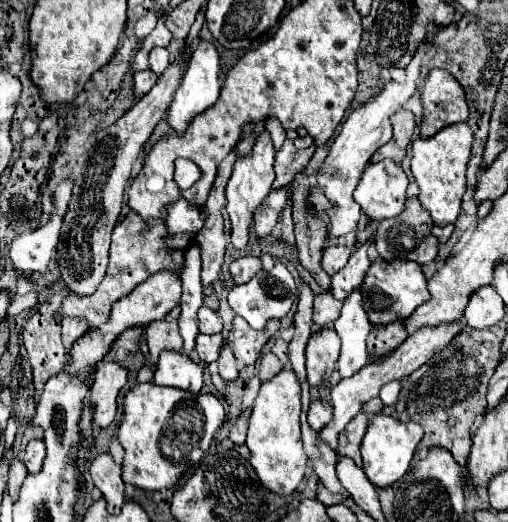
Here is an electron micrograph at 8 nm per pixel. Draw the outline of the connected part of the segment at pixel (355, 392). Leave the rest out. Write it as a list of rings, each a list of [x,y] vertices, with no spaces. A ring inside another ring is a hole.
[[[461,322],[459,324],[445,324],[445,328],[421,328],[421,332],[417,332],[417,336],[409,336],[401,346],[397,346],[393,352],[389,352],[383,358],[377,358],[373,362],[369,362],[363,370],[359,370],[355,376],[351,378],[343,378],[333,390],[331,390],[331,398],[333,398],[333,418],[323,430],[319,430],[319,442],[325,442],[331,446],[331,450],[337,450],[337,438],[343,432],[343,428],[349,424],[353,416],[357,416],[363,410],[363,404],[371,398],[379,396],[379,390],[383,384],[391,382],[391,380],[401,380],[405,376],[409,376],[411,372],[415,372],[417,368],[421,368],[431,356],[439,354],[441,350],[445,350],[445,346],[449,344],[449,340],[453,340],[453,336],[461,330]]]

